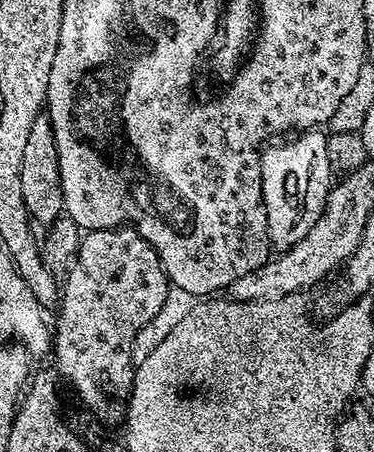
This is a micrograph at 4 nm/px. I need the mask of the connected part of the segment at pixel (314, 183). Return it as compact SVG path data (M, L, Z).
M312 129L296 134L292 143L272 142L264 146L259 156L263 204L271 245L276 252L282 253L297 245L327 207L327 194L333 186L333 168L327 152L327 135L321 132Z

